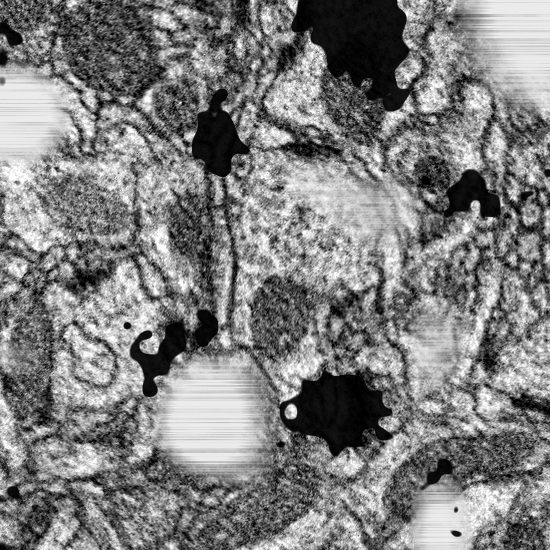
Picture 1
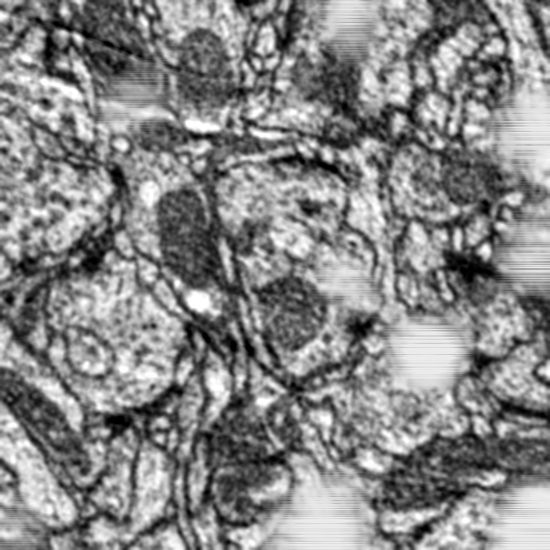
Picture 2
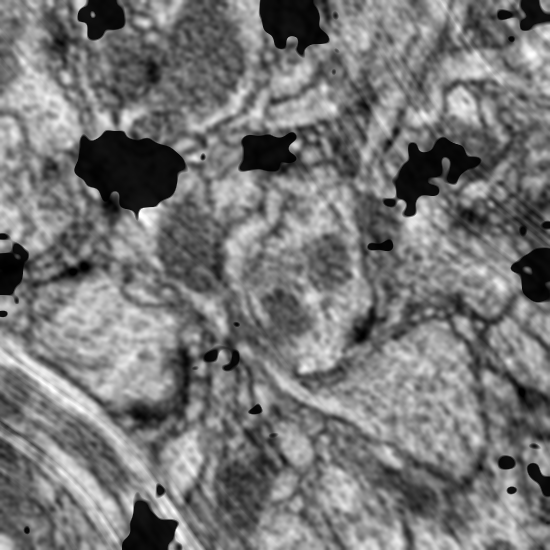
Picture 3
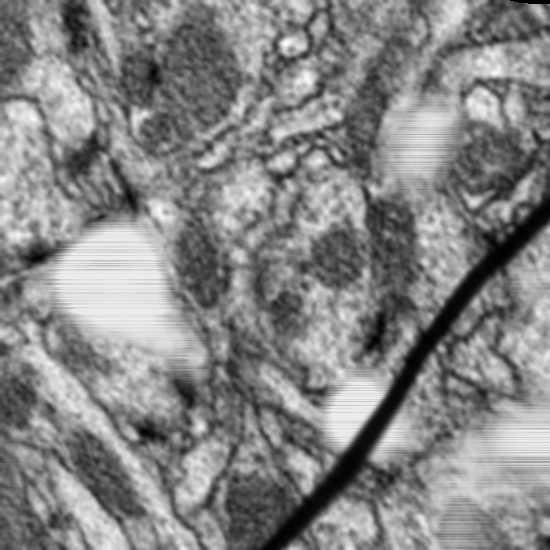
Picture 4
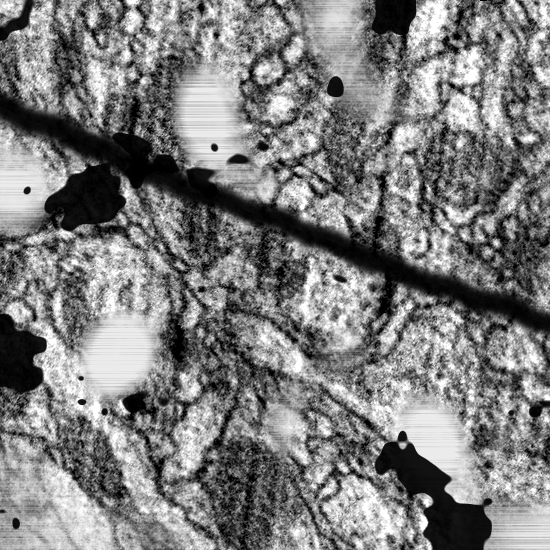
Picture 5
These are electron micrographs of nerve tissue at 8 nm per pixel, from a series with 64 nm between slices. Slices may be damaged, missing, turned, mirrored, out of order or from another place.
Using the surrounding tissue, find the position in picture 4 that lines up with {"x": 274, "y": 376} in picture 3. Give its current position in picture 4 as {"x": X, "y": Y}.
{"x": 281, "y": 395}

